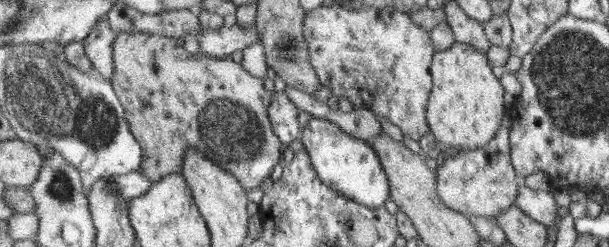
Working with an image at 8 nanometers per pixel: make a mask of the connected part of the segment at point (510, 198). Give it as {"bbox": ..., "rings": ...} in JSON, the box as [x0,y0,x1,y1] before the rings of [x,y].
{"bbox":[438,112,521,219],"rings":[[[513,112],[503,119],[503,129],[498,131],[495,141],[481,149],[464,150],[454,157],[444,159],[438,167],[439,197],[451,209],[468,217],[479,215],[496,219],[517,204],[520,195],[521,177],[512,161],[510,137],[514,125]]]}

